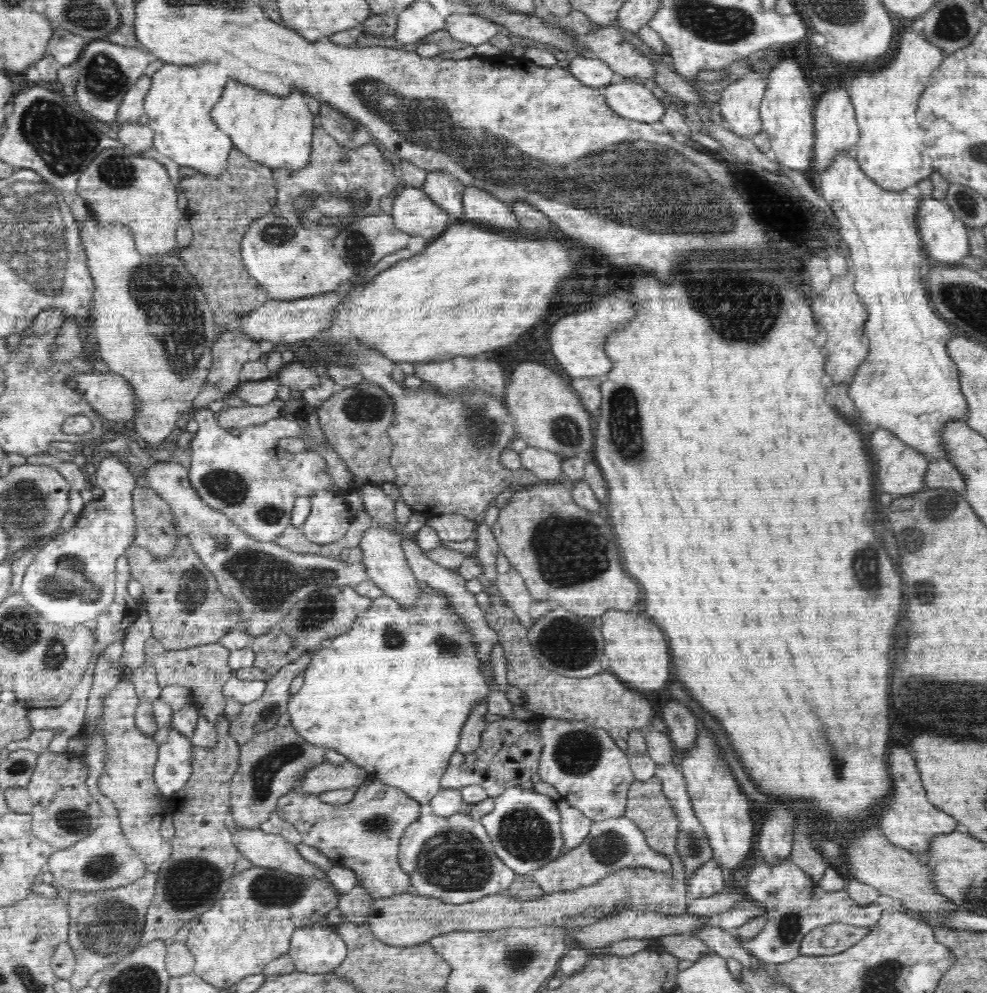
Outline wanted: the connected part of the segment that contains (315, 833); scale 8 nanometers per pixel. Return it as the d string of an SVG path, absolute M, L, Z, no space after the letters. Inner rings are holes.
M368 780L358 787L348 804L327 804L318 795L297 790L279 798L276 813L302 833L302 842L320 850L334 865L354 871L370 897L381 899L412 890L409 874L401 869L398 851L405 830L417 822L423 811L419 802L401 789Z

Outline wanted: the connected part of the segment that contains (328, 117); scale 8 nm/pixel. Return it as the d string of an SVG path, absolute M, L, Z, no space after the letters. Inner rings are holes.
M321 104L317 115L320 116L321 127L334 137L340 146L355 149L373 140L370 129L363 128L358 121L350 120L350 117L330 105Z

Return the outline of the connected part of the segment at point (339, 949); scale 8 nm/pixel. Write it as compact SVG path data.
M327 923L294 930L288 950L296 971L324 974L333 971L347 955L347 944L335 927Z

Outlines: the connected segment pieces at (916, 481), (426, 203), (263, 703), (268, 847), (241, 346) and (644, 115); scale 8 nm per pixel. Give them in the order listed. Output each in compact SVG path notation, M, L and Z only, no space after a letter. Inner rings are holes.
M882 428L876 429L874 434L870 436L870 448L872 448L872 454L876 458L878 477L876 488L880 488L878 492L882 494L887 492L893 498L897 498L924 490L925 472L930 461L926 455L911 449L910 446L894 436L894 433Z
M404 187L400 193L393 195L391 217L398 230L412 237L424 237L427 240L440 237L453 221L452 216L438 206L424 189L416 187Z
M330 640L322 641L316 648L308 649L302 653L302 656L298 657L296 661L292 661L289 665L282 666L282 668L274 674L274 678L266 681L265 691L258 700L245 704L237 719L228 720L226 733L232 735L234 741L240 746L244 746L254 733L271 729L277 723L280 716L287 712L287 702L291 696L290 691L288 691L290 690L290 682L292 682L296 676L300 676L304 673L305 668L310 664L310 660L312 656L316 654L317 649L326 648L330 643Z
M227 823L232 833L232 843L240 855L256 866L285 870L302 878L322 879L327 871L315 867L298 853L296 845L288 843L284 837L264 832L260 828L244 829Z
M220 334L213 347L213 365L209 370L206 382L219 384L221 392L232 395L240 384L239 374L243 364L265 359L260 346L242 334Z
M632 79L605 86L605 101L624 118L653 124L660 124L667 104L664 99L657 97L657 92Z

